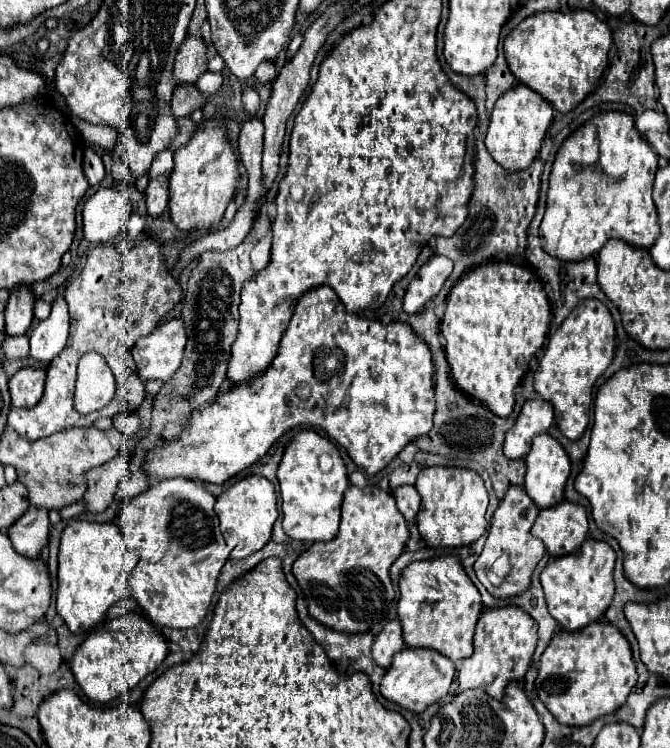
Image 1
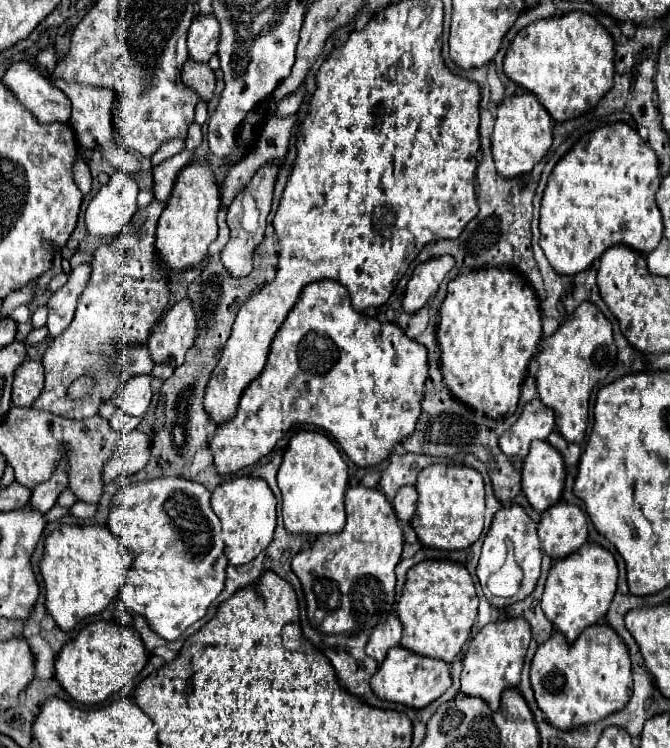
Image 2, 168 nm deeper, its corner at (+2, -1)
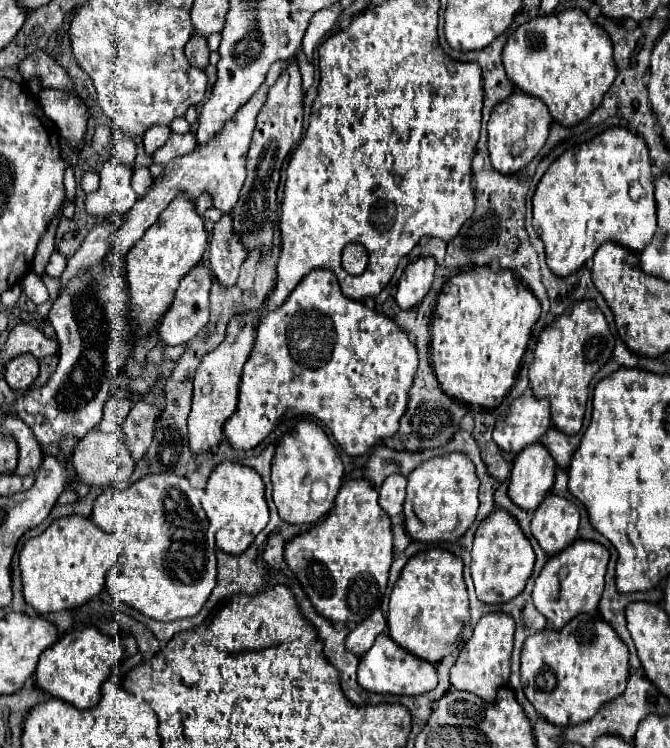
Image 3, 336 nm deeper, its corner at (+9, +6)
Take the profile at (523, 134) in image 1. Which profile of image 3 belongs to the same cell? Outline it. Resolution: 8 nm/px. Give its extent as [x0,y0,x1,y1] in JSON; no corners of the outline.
[488,91,552,173]

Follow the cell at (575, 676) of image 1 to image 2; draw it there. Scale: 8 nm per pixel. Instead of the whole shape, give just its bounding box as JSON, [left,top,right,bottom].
[531,624,631,730]

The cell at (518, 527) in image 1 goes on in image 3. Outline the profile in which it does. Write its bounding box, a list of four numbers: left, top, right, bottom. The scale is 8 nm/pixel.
[472,509,534,603]

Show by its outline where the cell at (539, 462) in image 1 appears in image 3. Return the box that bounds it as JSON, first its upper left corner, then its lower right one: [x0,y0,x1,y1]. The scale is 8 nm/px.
[508,445,556,511]

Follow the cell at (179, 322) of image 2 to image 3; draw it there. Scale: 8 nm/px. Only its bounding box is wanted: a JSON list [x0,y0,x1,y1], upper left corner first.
[158,263,212,345]

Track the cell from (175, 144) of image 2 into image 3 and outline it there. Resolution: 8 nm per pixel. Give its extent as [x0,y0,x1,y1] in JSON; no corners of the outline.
[144,125,170,155]

